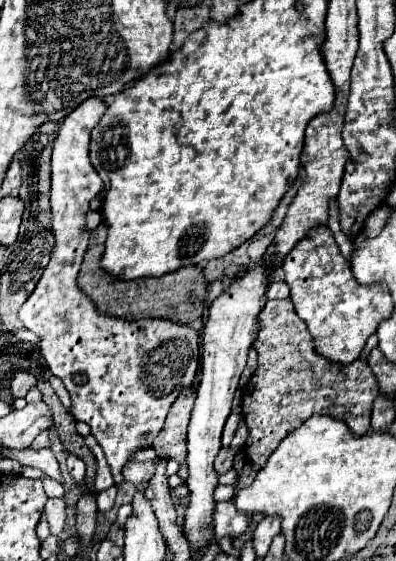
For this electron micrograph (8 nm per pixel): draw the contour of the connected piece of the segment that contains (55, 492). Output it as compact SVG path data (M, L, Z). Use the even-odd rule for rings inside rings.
M45 477L45 479L43 479L43 485L45 485L45 493L47 493L49 497L63 499L63 495L65 495L65 489L63 489L63 485L61 485L61 483L57 483L57 481L51 481L49 477Z

